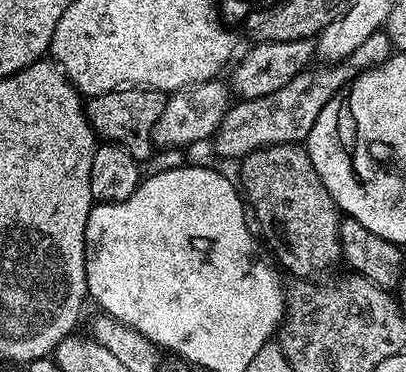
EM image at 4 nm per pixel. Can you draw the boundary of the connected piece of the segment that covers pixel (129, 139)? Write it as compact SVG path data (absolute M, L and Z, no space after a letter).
M128 86L116 88L100 96L92 96L86 101L87 120L100 141L119 144L133 154L133 158L146 162L153 149L153 126L167 105L167 96L154 88L136 88Z

